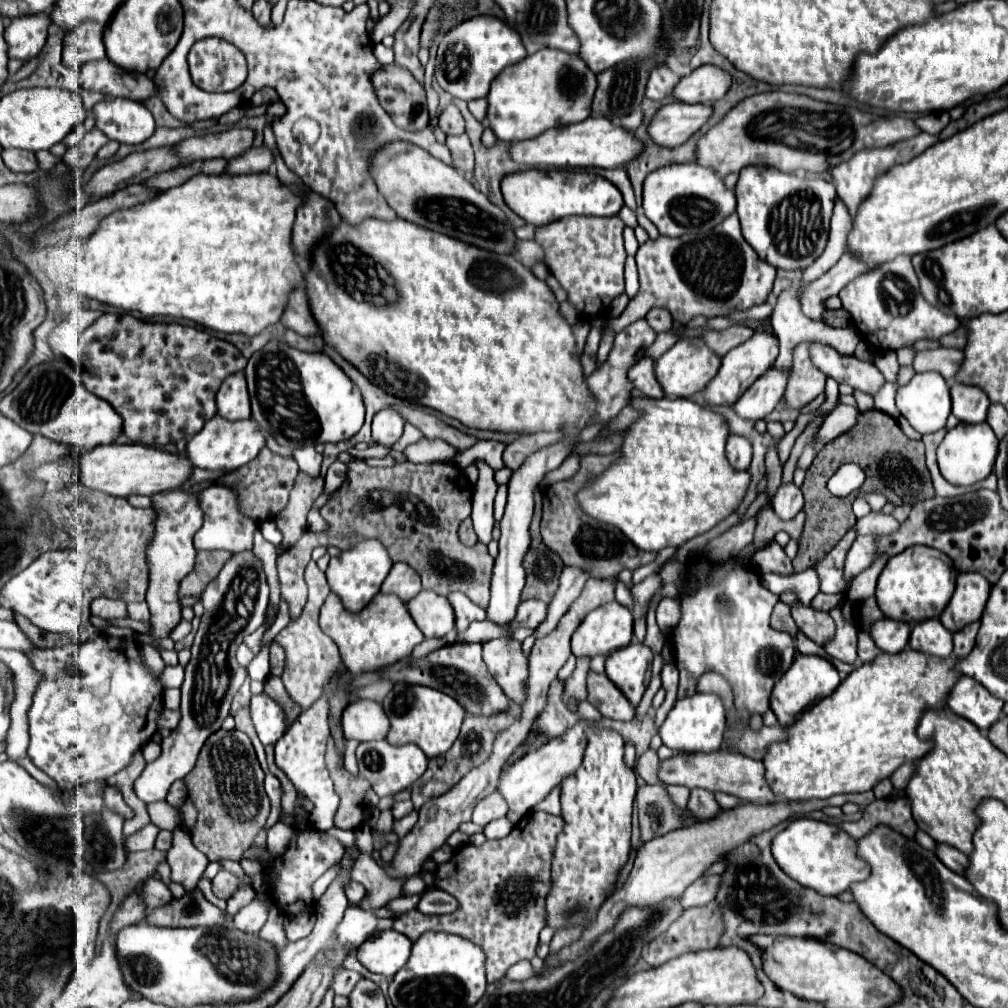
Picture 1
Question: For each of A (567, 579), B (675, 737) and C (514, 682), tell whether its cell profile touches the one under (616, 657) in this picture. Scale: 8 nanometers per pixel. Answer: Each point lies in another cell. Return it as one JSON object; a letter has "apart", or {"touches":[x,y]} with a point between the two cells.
{"A":"apart","B":"apart","C":"apart"}

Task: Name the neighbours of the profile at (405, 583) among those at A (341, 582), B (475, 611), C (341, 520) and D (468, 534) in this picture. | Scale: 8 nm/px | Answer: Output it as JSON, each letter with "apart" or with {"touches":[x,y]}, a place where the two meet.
{"A":{"touches":[385,576]},"B":"apart","C":{"touches":[413,569]},"D":"apart"}

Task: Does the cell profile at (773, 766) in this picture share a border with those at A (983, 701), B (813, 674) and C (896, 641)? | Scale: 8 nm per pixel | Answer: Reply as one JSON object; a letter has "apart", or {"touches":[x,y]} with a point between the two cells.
{"A":{"touches":[951,690]},"B":{"touches":[813,704]},"C":{"touches":[895,653]}}

